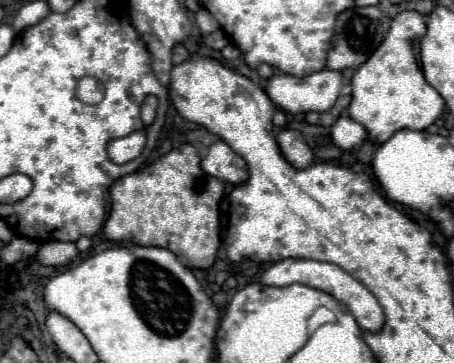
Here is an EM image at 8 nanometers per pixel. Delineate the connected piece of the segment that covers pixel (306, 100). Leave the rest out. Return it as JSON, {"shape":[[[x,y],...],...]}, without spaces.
{"shape":[[[319,70],[309,76],[297,78],[291,74],[273,74],[267,80],[267,96],[273,100],[273,104],[287,112],[287,114],[303,114],[303,112],[327,112],[333,108],[335,100],[339,98],[339,90],[343,84],[343,76],[337,70]]]}

